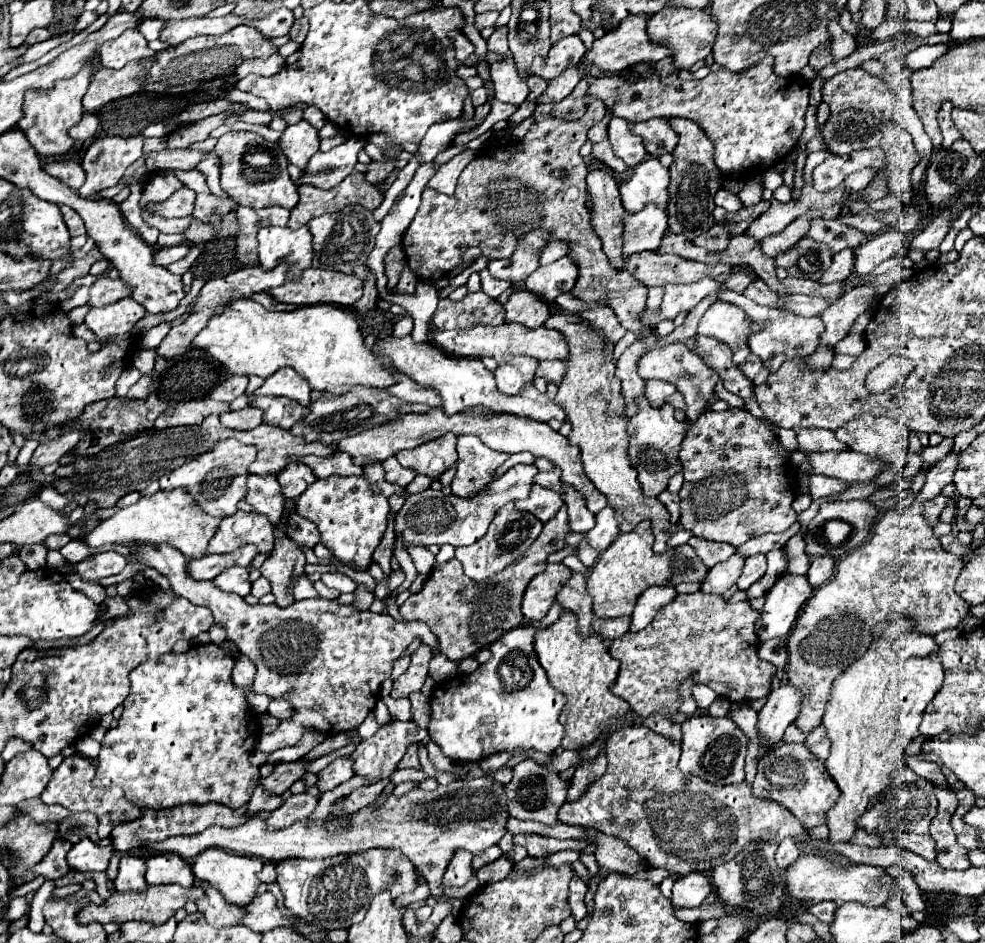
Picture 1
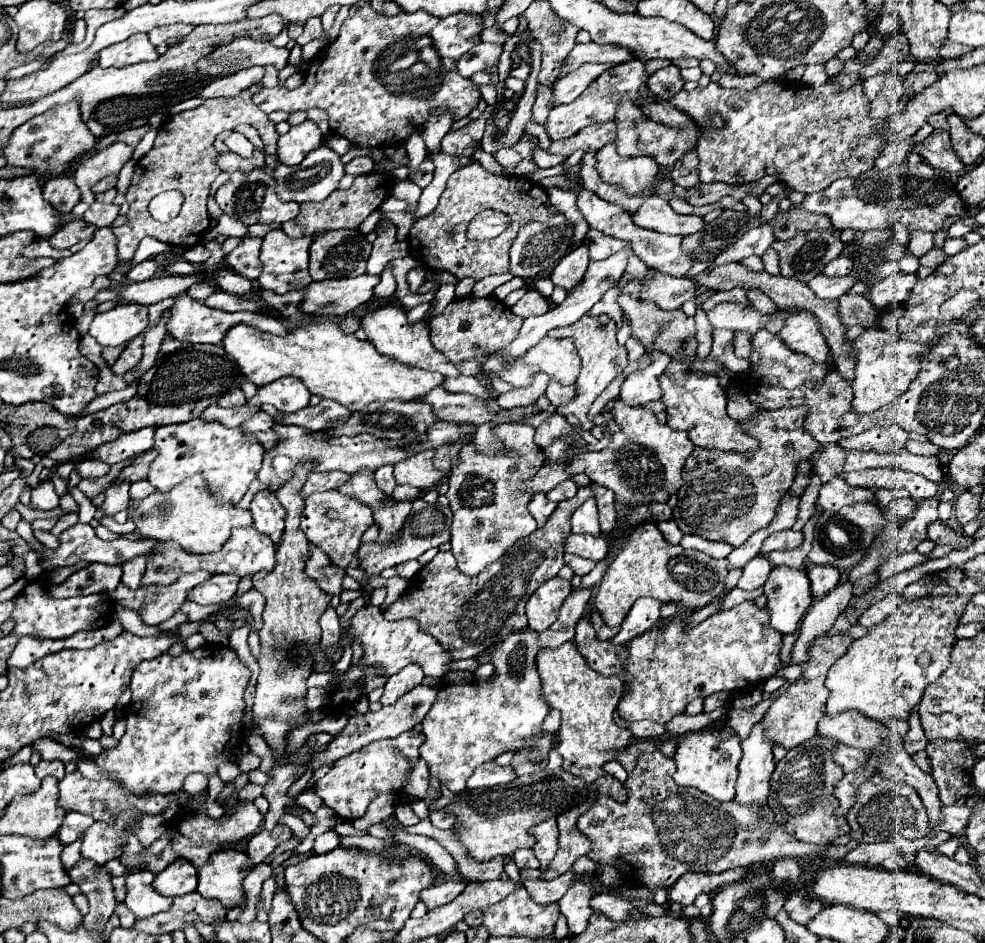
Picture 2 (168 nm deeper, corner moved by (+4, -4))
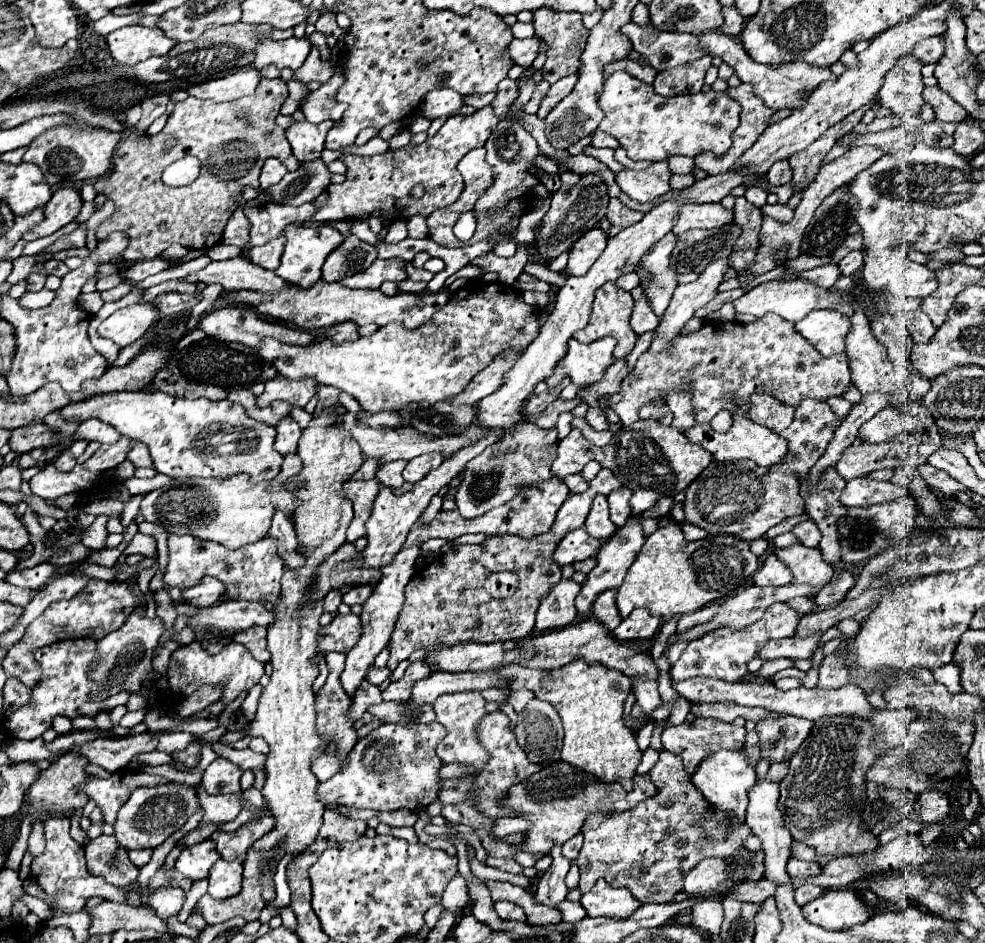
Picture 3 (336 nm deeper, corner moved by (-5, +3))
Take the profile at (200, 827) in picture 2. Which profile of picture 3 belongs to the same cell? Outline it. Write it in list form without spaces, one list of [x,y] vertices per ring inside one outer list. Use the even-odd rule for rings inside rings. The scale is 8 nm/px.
[[[264,814],[262,820],[248,822],[248,824],[240,826],[238,832],[230,832],[230,834],[226,834],[226,832],[214,832],[210,836],[210,840],[214,840],[218,852],[222,854],[224,860],[228,860],[228,862],[232,862],[232,860],[244,862],[248,848],[258,838],[262,838],[264,834],[268,834],[272,828],[274,828],[274,818],[268,816],[268,814]]]

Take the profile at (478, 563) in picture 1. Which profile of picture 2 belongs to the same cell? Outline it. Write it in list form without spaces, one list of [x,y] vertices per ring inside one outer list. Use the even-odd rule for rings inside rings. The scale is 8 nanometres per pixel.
[[[503,423],[495,427],[495,435],[511,445],[511,455],[485,457],[473,451],[473,447],[463,445],[449,473],[447,499],[453,511],[451,551],[463,575],[479,575],[485,567],[501,559],[515,541],[537,529],[537,521],[527,511],[531,495],[527,491],[513,495],[513,489],[519,489],[521,483],[533,477],[533,473],[537,473],[543,465],[543,449],[539,449],[533,441],[535,429],[529,425]]]

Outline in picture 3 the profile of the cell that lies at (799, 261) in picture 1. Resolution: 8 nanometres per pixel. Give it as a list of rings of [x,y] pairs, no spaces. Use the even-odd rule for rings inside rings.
[[[850,184],[834,190],[830,198],[826,198],[816,214],[814,220],[806,226],[804,240],[802,240],[802,254],[808,256],[830,256],[848,236],[848,228],[852,226],[856,212],[858,212],[858,200],[850,196],[848,190]]]

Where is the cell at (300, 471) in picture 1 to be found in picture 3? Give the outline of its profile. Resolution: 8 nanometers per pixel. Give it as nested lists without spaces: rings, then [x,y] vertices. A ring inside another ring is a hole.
[[[368,458],[368,460],[362,464],[362,468],[352,476],[352,480],[374,480],[378,468],[380,468],[380,460]]]

